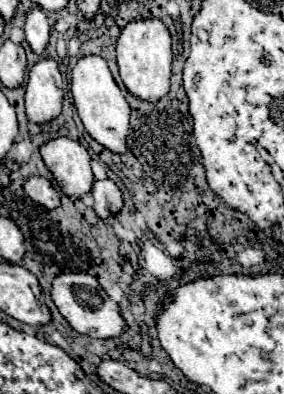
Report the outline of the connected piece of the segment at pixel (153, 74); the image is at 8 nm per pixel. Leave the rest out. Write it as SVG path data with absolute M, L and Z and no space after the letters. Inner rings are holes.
M160 19L132 21L124 27L116 45L116 59L120 69L120 79L126 89L144 101L156 101L170 91L170 67L172 67L172 43L166 25Z

